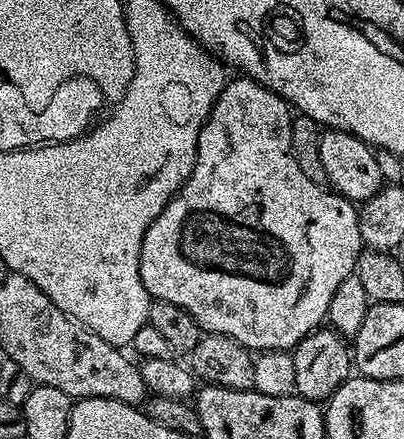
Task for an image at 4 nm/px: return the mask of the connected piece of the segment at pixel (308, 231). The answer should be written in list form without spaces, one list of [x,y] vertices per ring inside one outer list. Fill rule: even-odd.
[[[219,96],[211,111],[211,117],[203,123],[203,129],[199,132],[195,165],[189,178],[172,196],[165,210],[157,214],[149,230],[145,230],[141,242],[141,282],[151,297],[173,302],[189,310],[189,314],[193,314],[204,333],[225,334],[256,353],[294,349],[310,332],[320,327],[327,320],[333,293],[337,291],[337,286],[341,286],[341,282],[345,282],[345,278],[352,276],[355,263],[359,261],[359,253],[365,248],[356,205],[330,187],[313,182],[313,178],[309,178],[309,174],[305,174],[305,170],[297,166],[297,158],[291,149],[292,119],[293,116],[223,116],[223,99]]]

